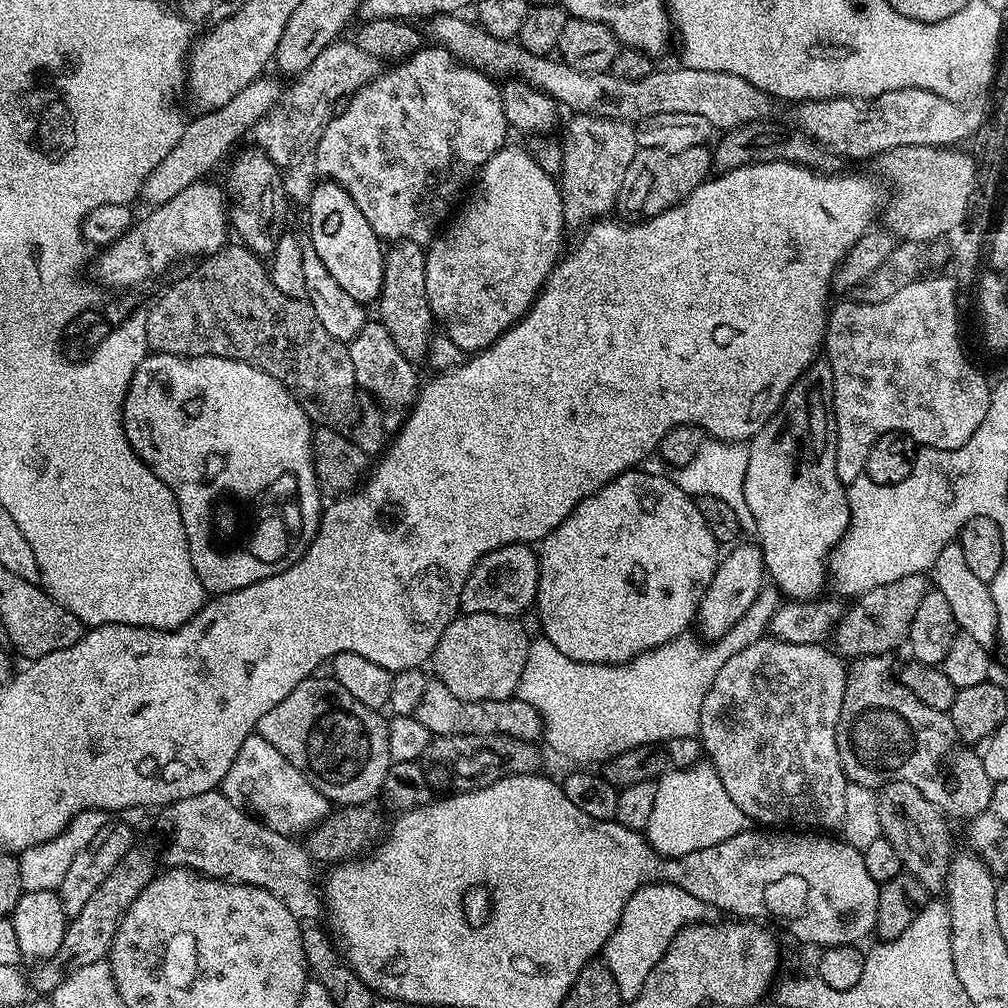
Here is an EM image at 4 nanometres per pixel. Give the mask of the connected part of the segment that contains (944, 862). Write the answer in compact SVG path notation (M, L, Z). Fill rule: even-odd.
M910 782L893 788L879 790L874 800L881 822L882 835L898 850L906 871L930 894L941 891L947 879L947 867L950 863L948 852L948 832L940 819L942 813L924 797Z

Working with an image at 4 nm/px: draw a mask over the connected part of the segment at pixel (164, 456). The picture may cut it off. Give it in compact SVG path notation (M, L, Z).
M152 352L136 367L128 392L124 396L122 423L128 443L136 451L140 461L166 486L170 486L174 503L182 514L182 526L186 526L186 538L190 546L190 558L196 576L202 582L205 593L219 594L242 590L262 578L284 572L294 562L304 557L305 550L320 531L320 494L322 488L317 483L312 465L313 425L302 410L302 406L270 374L258 370L241 360L218 358L217 356L175 356L169 352Z

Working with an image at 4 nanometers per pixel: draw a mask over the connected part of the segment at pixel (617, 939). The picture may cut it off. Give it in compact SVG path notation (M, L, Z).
M648 882L633 894L622 910L622 918L614 934L602 949L602 959L614 974L614 982L618 982L621 1001L631 1002L639 998L642 986L646 986L647 978L652 975L654 966L658 966L660 957L668 953L683 929L703 921L700 919L704 912L705 905L691 892L685 892L679 883Z

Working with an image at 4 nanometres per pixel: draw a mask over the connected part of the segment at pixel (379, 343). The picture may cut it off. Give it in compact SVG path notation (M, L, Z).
M379 322L364 324L354 339L347 341L347 345L357 385L369 396L374 397L385 409L404 407L407 409L415 401L418 383L416 384L416 372L412 369L413 361L405 356L402 350L398 350L384 324Z

